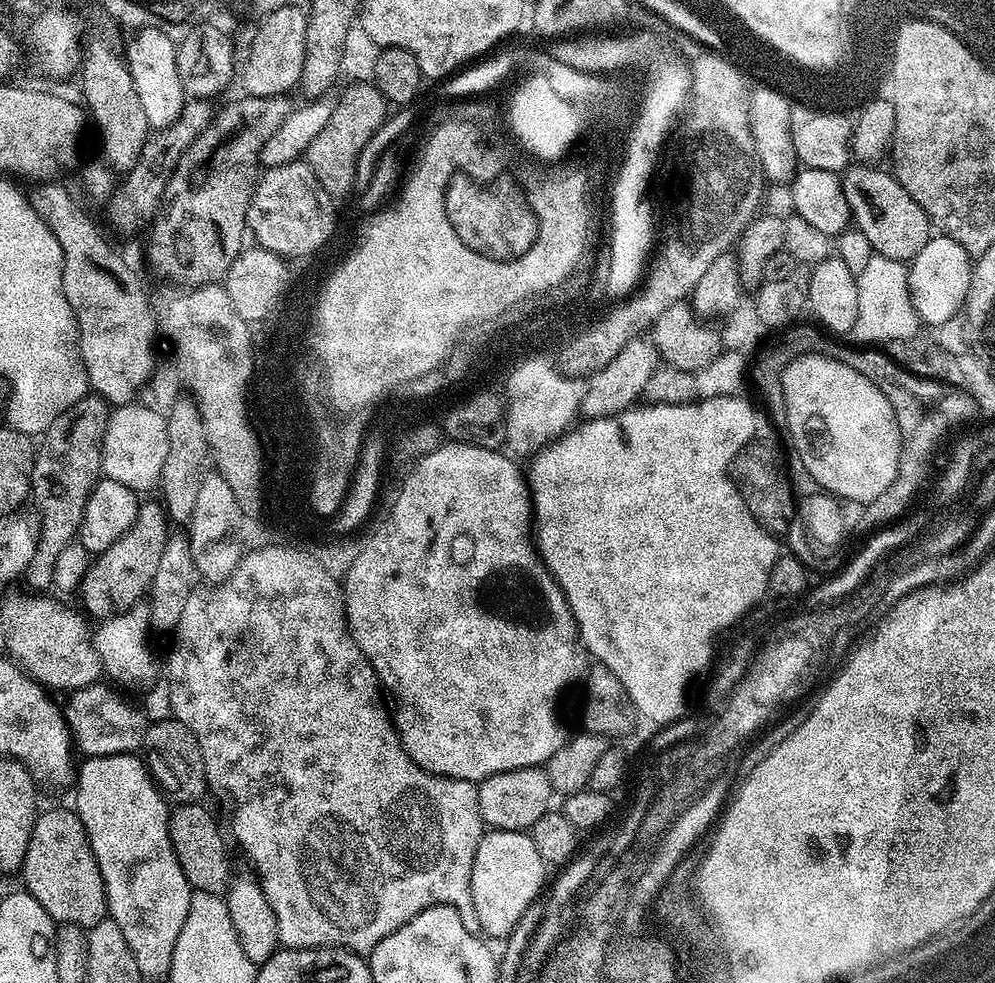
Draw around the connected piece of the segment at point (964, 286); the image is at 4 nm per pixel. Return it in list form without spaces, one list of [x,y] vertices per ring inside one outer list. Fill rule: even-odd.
[[[943,234],[933,235],[908,264],[908,289],[916,313],[925,325],[939,326],[964,307],[970,290],[973,261],[966,250]]]

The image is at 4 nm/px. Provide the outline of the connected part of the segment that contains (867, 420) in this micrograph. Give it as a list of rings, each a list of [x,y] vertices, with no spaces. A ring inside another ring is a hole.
[[[819,354],[795,356],[781,372],[780,381],[786,402],[786,431],[792,435],[795,455],[799,456],[821,489],[825,493],[832,492],[828,494],[833,497],[853,500],[861,506],[867,506],[874,502],[874,498],[886,494],[886,490],[896,483],[902,451],[900,427],[890,402],[886,402],[886,394],[882,394],[870,378],[858,374],[858,370]]]

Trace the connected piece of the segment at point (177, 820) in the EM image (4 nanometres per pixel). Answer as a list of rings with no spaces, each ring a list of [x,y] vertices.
[[[203,803],[178,804],[171,809],[168,818],[170,830],[170,842],[174,846],[174,854],[182,866],[182,874],[186,874],[188,884],[197,892],[224,896],[230,887],[230,875],[228,876],[228,848],[224,845],[224,836],[216,825],[216,820],[204,809]]]

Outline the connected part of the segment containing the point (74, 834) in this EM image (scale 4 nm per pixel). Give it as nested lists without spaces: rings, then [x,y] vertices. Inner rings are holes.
[[[71,807],[52,808],[37,815],[34,834],[30,834],[30,846],[26,846],[23,876],[23,887],[57,925],[73,924],[87,930],[105,919],[108,895],[104,893],[102,874],[84,823]]]

